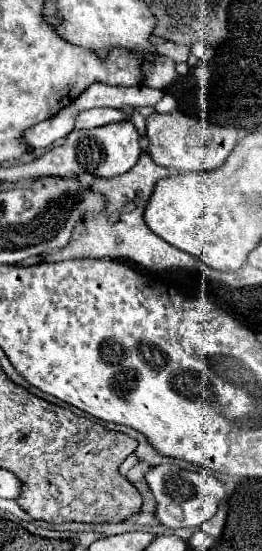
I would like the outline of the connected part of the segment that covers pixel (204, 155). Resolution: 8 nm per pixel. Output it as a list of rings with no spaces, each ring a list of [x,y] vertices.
[[[154,112],[146,124],[148,132],[148,152],[152,160],[166,168],[176,168],[178,172],[200,172],[200,170],[214,170],[224,164],[228,154],[238,144],[238,134],[234,128],[212,126],[196,117],[182,112],[172,114],[158,114]]]

